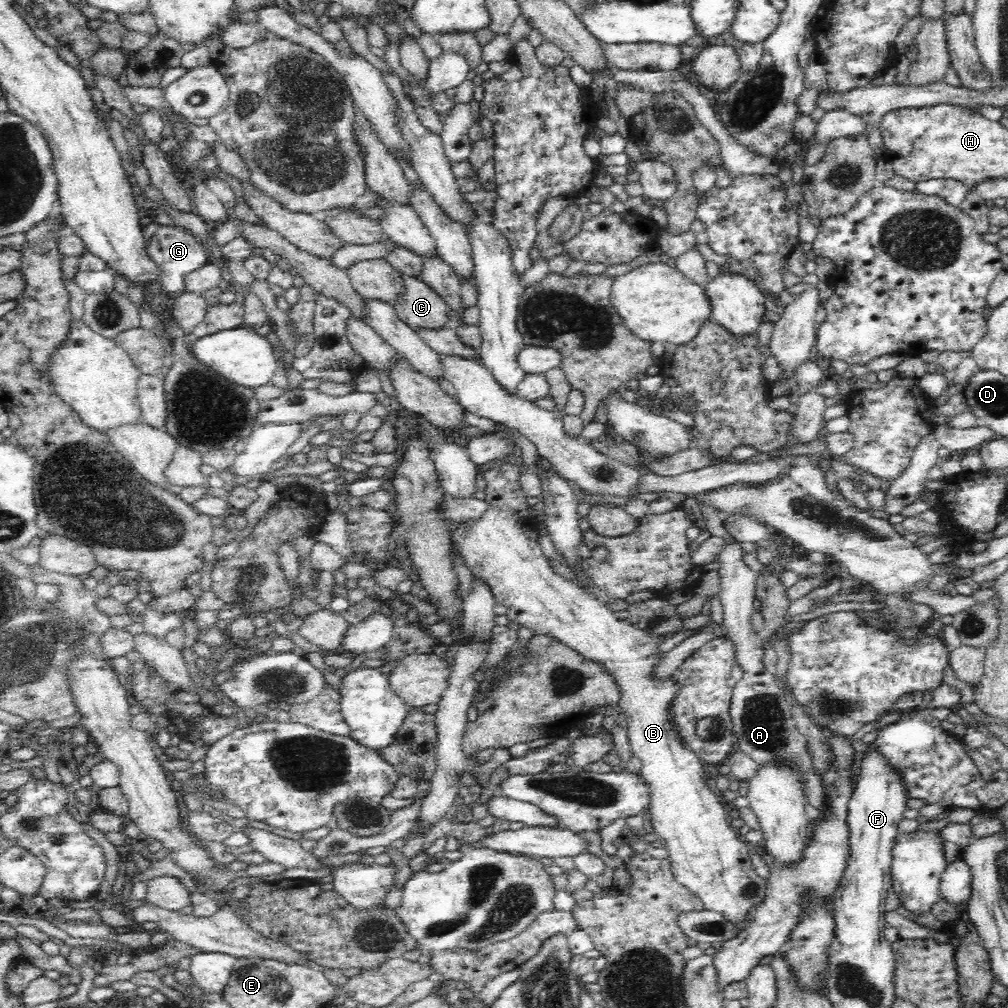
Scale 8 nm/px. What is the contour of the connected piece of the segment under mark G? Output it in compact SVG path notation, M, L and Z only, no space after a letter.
M173 223L159 226L155 238L147 247L147 252L150 261L160 269L158 279L161 288L170 295L182 293L185 290L184 275L205 266L209 262L210 256L206 246L194 234Z

